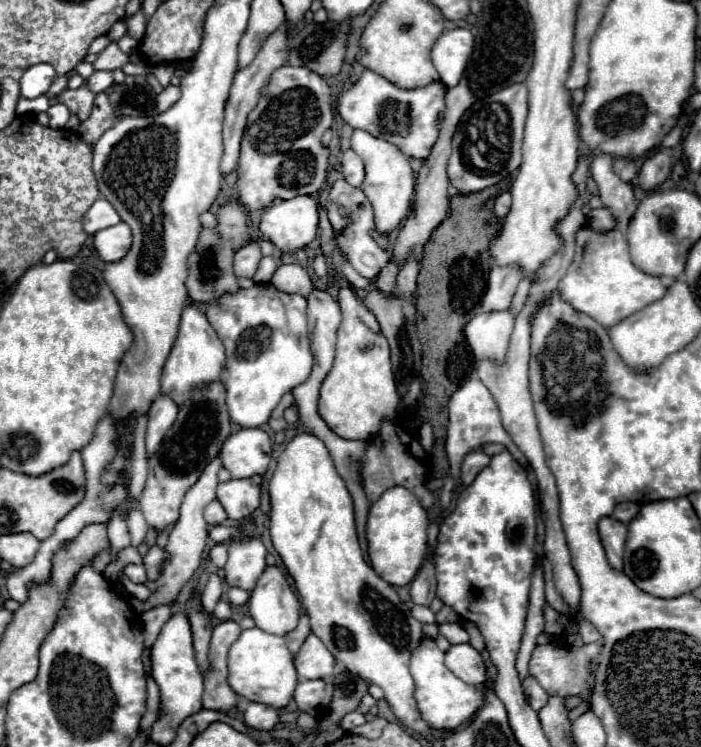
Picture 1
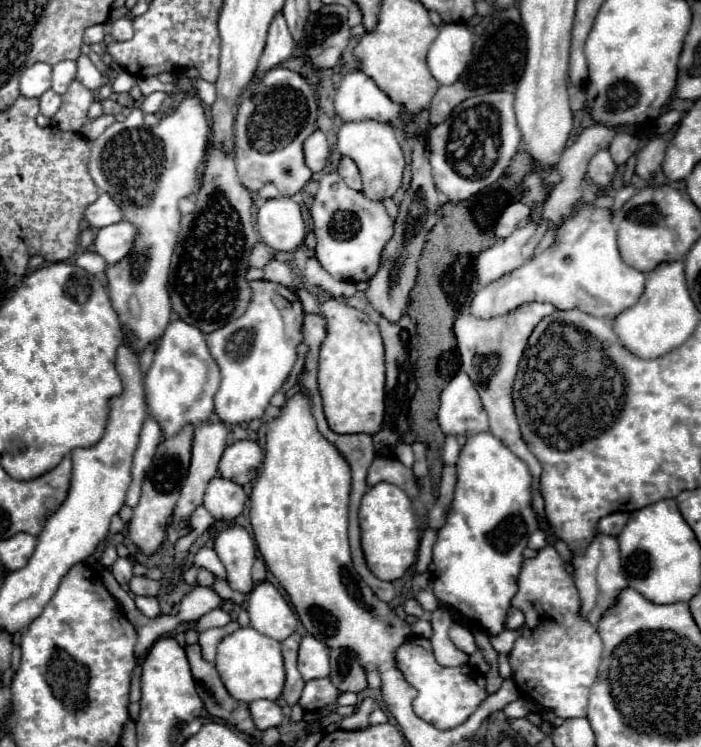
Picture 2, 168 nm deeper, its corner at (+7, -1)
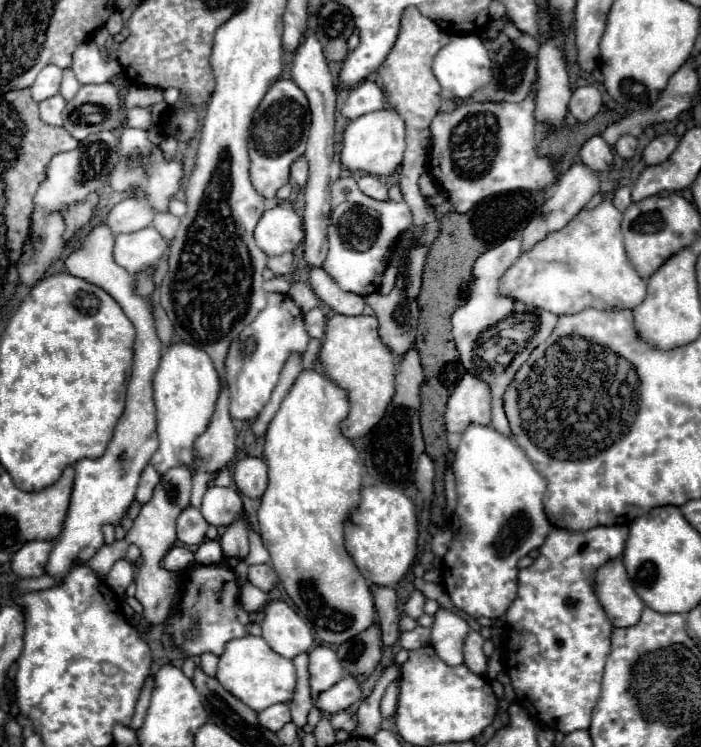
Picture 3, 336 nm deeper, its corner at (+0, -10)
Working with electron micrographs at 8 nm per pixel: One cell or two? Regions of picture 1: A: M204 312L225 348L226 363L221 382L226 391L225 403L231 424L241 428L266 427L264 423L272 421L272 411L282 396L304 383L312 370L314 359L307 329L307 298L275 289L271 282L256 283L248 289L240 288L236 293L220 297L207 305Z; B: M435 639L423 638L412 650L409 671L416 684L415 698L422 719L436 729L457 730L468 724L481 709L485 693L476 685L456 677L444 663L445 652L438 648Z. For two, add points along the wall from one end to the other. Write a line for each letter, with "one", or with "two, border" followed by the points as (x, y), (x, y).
A: one
B: one

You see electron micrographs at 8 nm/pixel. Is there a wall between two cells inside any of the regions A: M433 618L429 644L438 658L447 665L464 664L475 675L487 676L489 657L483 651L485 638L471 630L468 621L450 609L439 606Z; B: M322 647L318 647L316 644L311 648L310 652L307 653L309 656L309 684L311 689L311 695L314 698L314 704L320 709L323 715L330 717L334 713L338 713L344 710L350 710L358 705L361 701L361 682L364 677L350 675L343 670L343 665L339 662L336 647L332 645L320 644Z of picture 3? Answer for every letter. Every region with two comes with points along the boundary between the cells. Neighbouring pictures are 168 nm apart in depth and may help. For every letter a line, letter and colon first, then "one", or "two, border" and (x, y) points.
A: two, border (471, 630), (465, 637), (462, 645), (463, 663)
B: two, border (346, 673), (330, 687), (314, 699)

